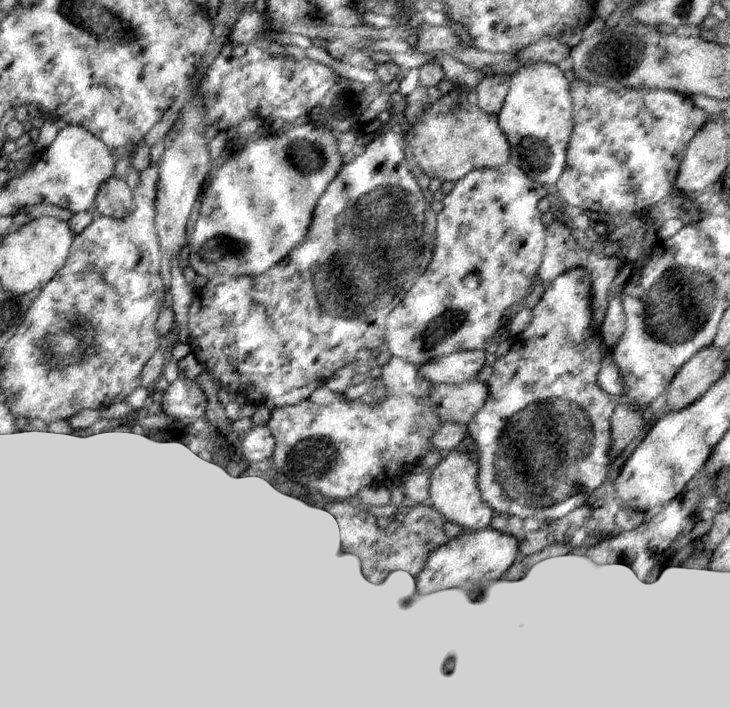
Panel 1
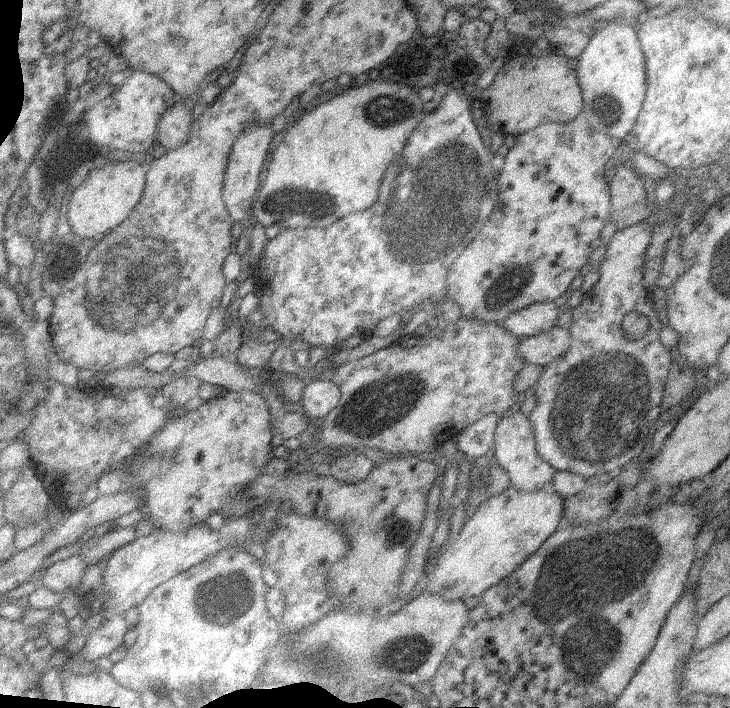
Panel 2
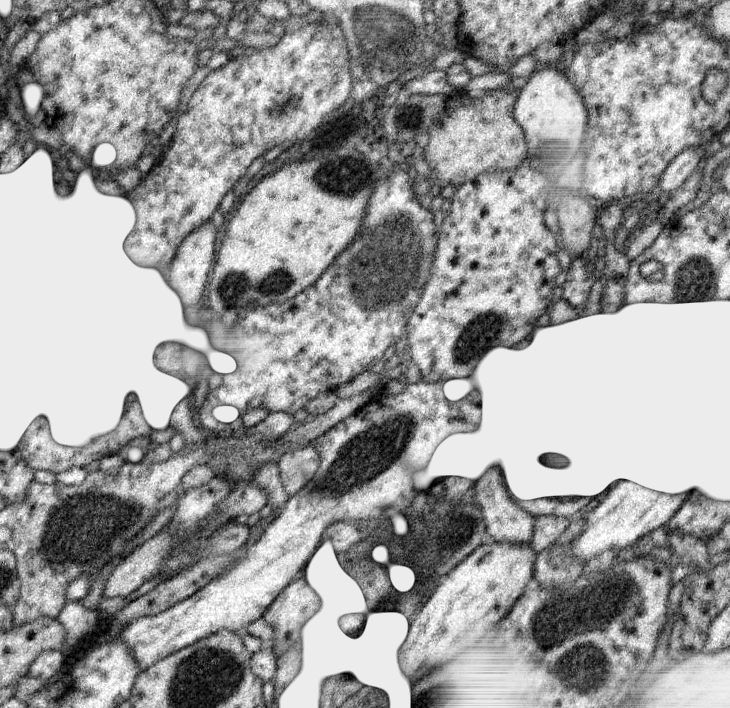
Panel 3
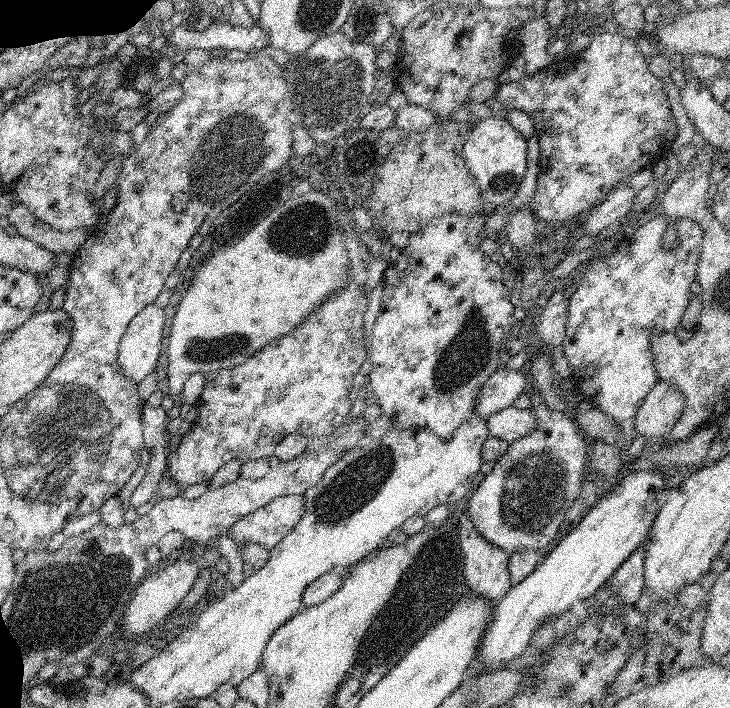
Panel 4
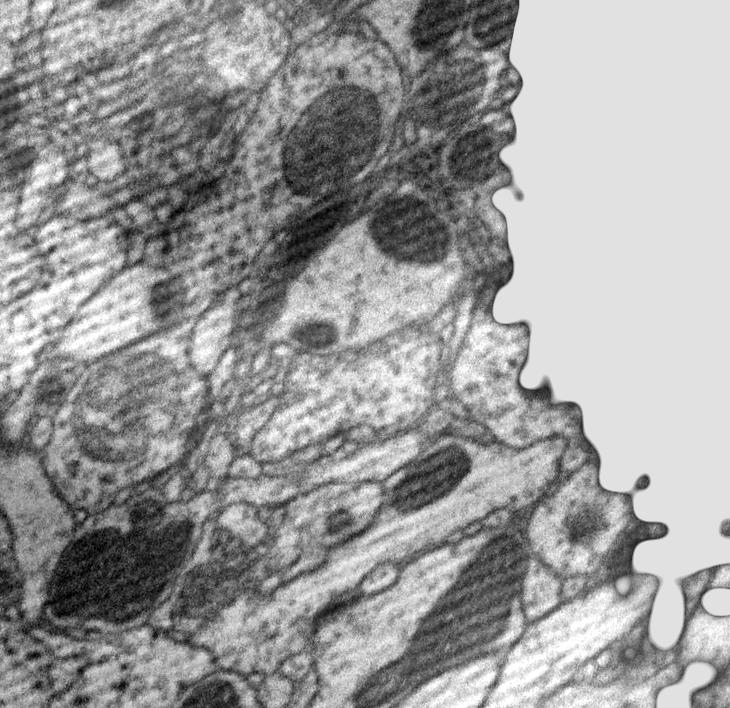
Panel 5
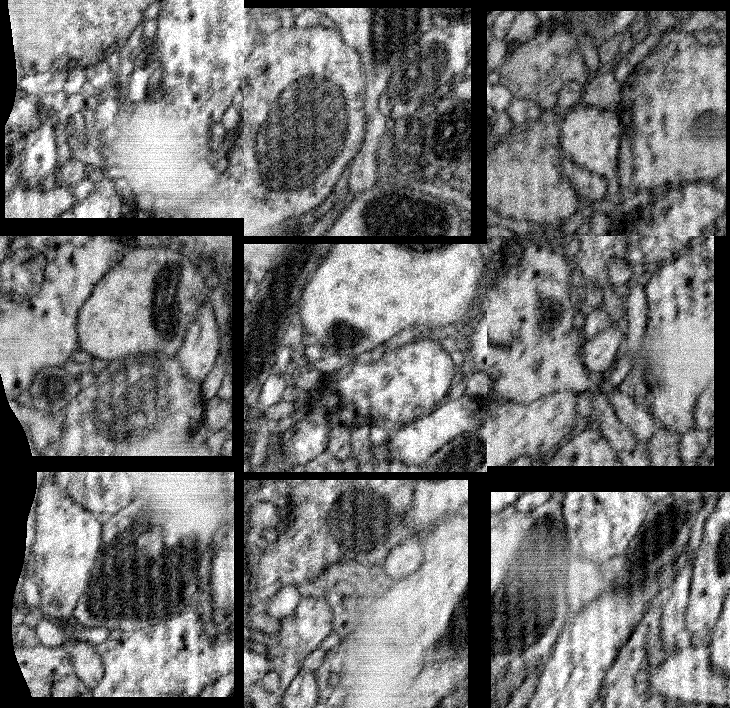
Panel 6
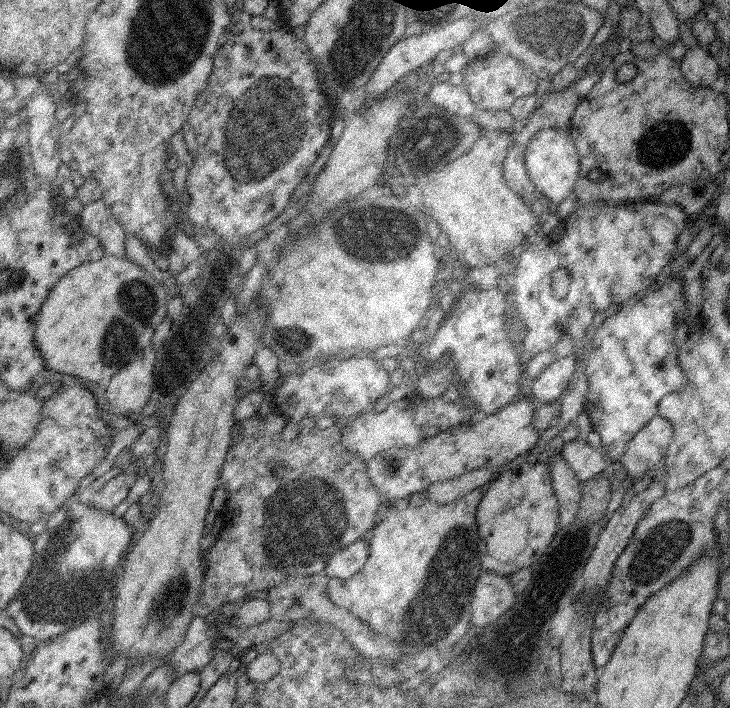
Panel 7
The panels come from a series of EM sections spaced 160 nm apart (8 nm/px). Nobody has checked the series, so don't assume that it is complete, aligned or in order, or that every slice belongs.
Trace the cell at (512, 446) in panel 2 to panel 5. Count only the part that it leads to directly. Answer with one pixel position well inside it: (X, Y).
(542, 594)

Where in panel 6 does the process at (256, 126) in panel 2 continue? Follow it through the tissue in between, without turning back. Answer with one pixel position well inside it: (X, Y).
(203, 343)

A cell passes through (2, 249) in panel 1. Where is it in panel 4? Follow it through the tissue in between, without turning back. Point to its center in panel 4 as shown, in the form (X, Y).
(21, 365)

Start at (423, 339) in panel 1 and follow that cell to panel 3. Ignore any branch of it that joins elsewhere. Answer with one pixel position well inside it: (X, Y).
(496, 268)

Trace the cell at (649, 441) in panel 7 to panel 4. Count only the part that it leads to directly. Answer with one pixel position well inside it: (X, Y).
(660, 413)

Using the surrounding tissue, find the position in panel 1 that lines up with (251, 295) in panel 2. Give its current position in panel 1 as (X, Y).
(186, 352)

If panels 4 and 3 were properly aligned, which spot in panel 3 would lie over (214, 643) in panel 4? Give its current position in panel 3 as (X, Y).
(234, 588)

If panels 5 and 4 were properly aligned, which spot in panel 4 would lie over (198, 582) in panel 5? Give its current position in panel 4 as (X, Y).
(147, 612)

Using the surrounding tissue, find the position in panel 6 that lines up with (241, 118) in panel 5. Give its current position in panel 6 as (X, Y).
(232, 96)

